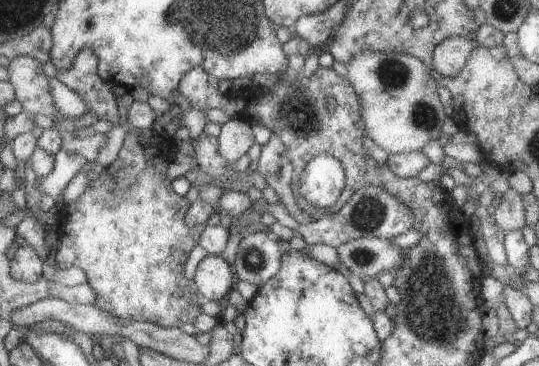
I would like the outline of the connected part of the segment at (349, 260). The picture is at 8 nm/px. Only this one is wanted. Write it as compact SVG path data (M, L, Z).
M360 238L347 241L336 248L341 264L357 276L376 279L384 271L396 272L403 263L403 251L389 239Z

